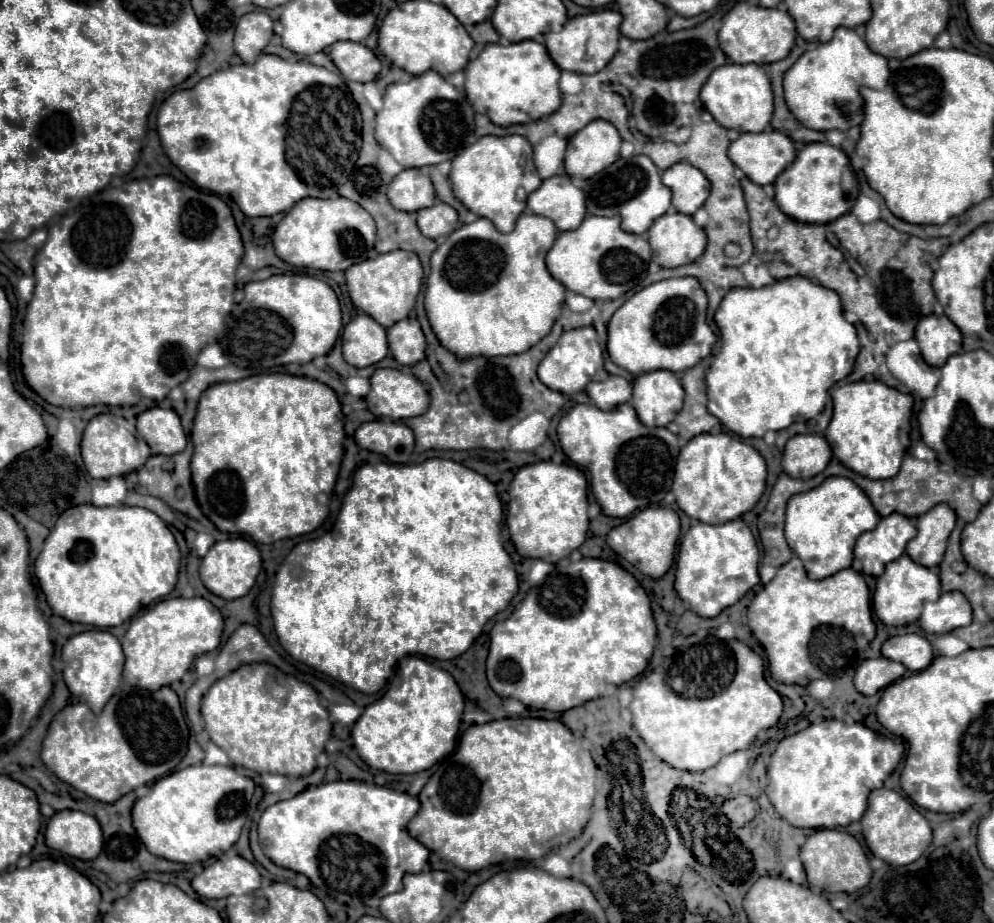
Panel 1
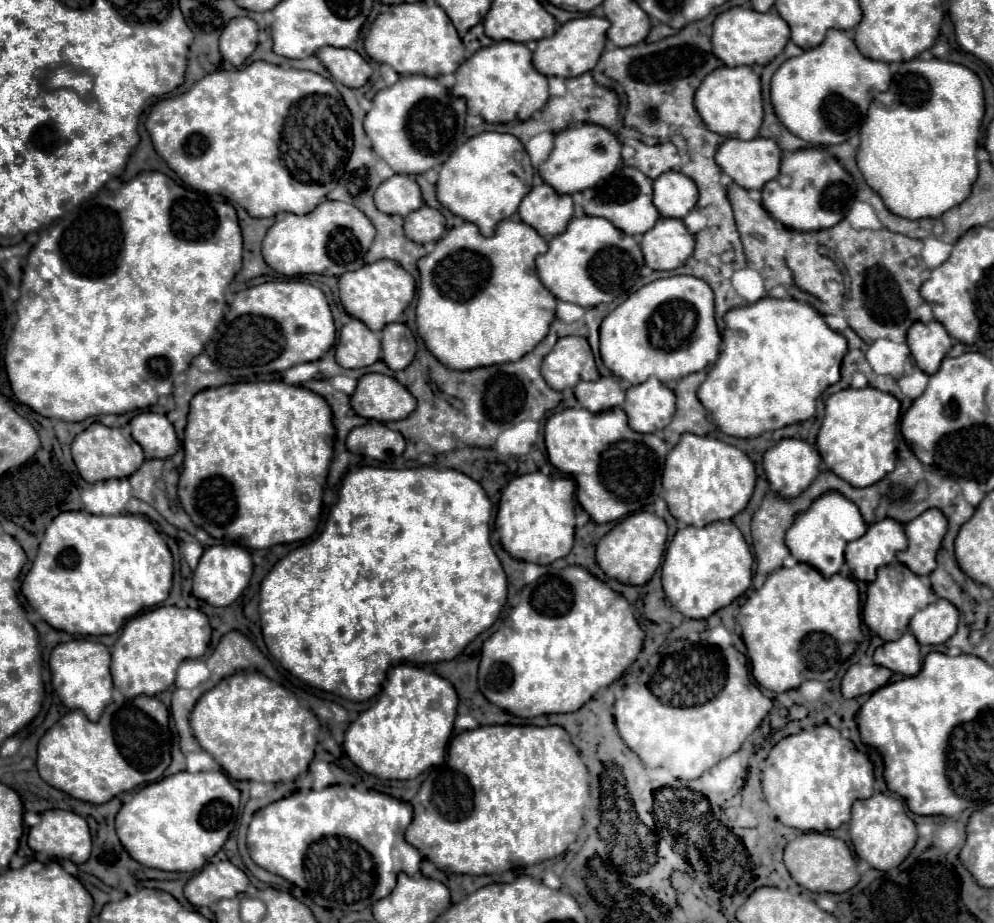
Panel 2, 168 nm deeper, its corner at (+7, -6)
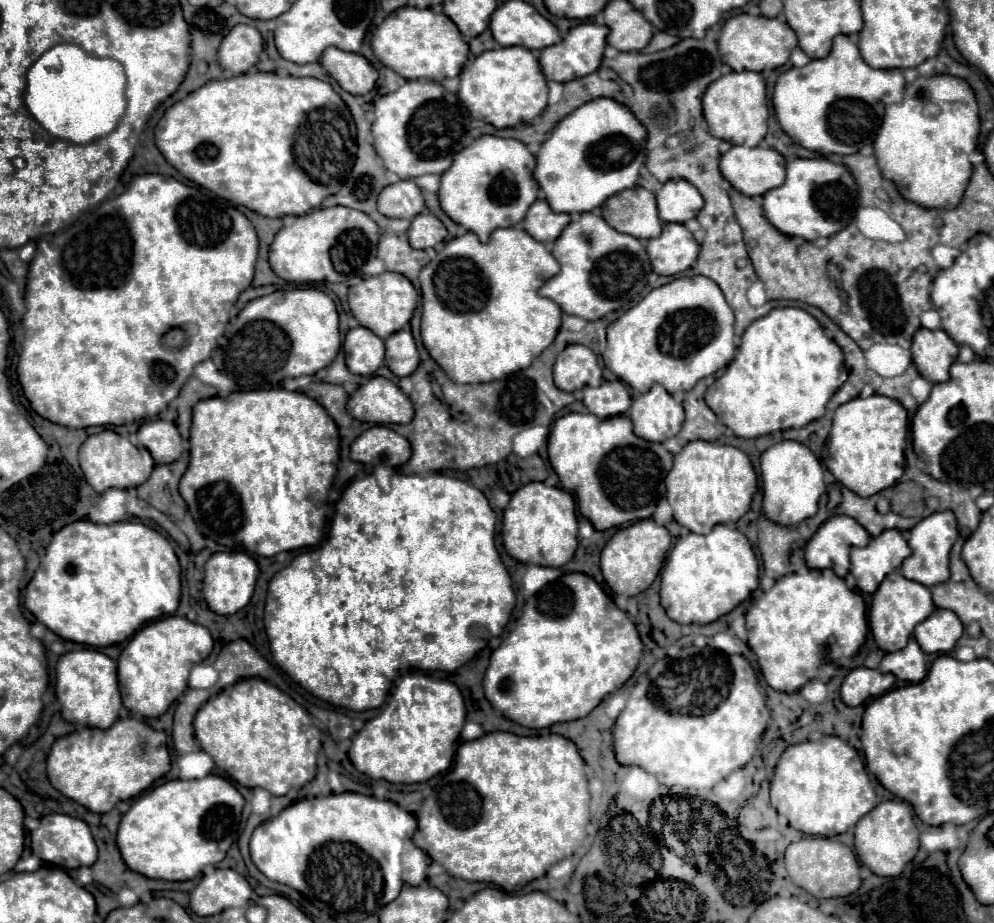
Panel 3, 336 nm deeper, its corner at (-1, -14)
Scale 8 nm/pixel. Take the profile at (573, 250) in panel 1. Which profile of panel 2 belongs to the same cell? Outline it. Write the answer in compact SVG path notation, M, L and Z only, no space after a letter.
M590 216L572 218L566 232L554 236L548 244L548 252L536 258L536 268L538 268L538 276L540 276L542 284L558 300L572 302L572 304L578 304L584 308L598 306L602 302L610 304L612 300L616 300L622 292L626 292L626 280L630 276L634 276L642 266L644 266L644 256L642 256L638 242L632 236L614 228L610 220L606 220L606 218L590 218Z

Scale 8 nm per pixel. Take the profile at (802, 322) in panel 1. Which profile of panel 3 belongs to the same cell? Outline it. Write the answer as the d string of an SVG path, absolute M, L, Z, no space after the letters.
M774 308L768 316L754 320L738 348L738 356L726 366L724 376L716 378L716 382L706 392L706 402L718 416L718 422L732 428L740 438L758 438L776 430L802 428L812 420L824 416L824 408L832 394L842 386L844 360L842 350L830 338L826 338L824 330L802 308Z

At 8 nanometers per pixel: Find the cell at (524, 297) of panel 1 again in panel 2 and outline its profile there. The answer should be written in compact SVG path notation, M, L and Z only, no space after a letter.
M504 220L498 224L496 234L486 238L480 230L464 222L458 228L448 230L448 234L436 242L434 252L418 260L420 270L420 290L416 306L418 332L428 346L428 350L452 370L472 370L480 366L516 362L548 334L550 322L556 316L556 298L550 290L542 286L536 274L536 256L544 254L548 248L546 240L534 232L528 224L520 220Z

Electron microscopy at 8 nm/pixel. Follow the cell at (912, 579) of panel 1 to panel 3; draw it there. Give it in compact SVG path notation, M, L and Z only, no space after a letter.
M890 572L886 580L878 586L878 592L874 592L872 606L870 606L870 630L874 640L884 652L898 652L898 648L904 648L912 636L912 630L916 624L926 620L936 610L930 590L918 582L906 580L900 572Z

